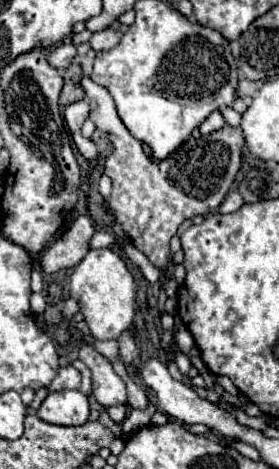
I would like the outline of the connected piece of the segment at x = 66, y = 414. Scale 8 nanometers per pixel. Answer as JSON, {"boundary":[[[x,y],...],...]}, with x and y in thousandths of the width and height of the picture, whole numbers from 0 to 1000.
{"boundary":[[[290,834],[176,838],[133,885],[190,906],[297,906],[319,893],[319,851]]]}

